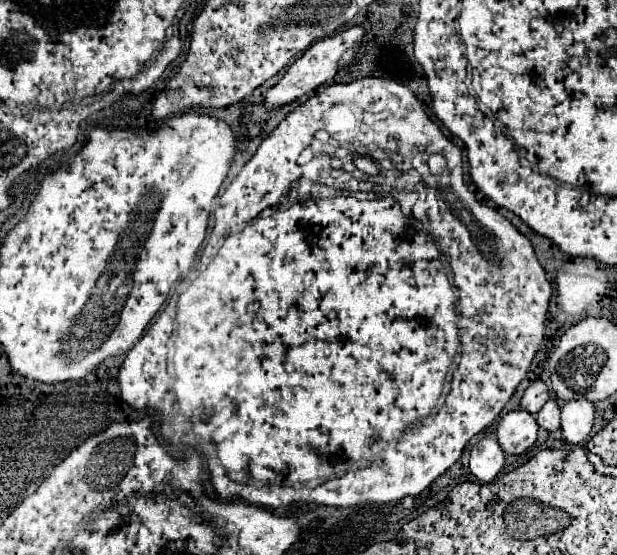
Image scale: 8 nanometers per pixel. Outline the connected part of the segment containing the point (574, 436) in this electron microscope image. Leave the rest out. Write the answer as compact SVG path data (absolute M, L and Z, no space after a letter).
M571 400L561 408L561 438L567 444L583 444L591 432L595 418L593 404L587 400Z

